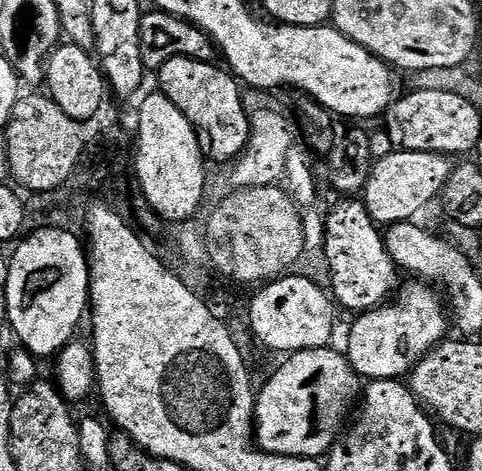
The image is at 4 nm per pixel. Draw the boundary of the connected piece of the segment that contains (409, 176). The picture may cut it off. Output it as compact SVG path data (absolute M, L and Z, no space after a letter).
M396 149L384 159L377 160L366 183L364 202L375 223L389 225L413 220L430 202L437 200L448 181L452 163L445 155Z

